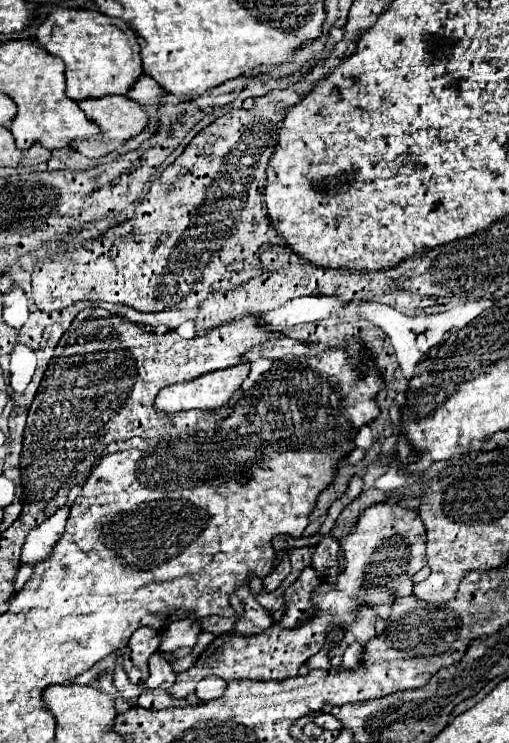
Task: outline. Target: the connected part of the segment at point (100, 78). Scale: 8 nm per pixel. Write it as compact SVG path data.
M54 9L38 27L38 43L66 65L66 95L74 101L126 95L142 75L140 45L134 31L122 31L116 19L90 9Z

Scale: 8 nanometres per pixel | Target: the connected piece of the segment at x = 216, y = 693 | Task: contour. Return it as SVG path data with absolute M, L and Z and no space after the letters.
M208 677L204 679L204 689L196 689L196 695L200 701L210 701L210 699L218 699L226 689L226 683L222 679L214 679Z

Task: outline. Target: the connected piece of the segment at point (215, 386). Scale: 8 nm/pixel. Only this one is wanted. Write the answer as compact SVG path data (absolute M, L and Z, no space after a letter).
M240 363L228 369L220 369L208 375L202 375L200 379L188 381L188 383L180 383L180 385L168 385L164 387L158 397L156 397L156 409L162 413L178 413L178 411L188 411L188 409L218 409L222 407L244 383L244 379L250 373L250 363Z

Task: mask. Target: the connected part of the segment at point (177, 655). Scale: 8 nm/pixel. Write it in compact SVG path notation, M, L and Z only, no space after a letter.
M182 647L182 649L172 653L170 665L172 665L172 671L178 675L182 671L188 671L194 665L194 661L196 661L196 655L188 647Z

